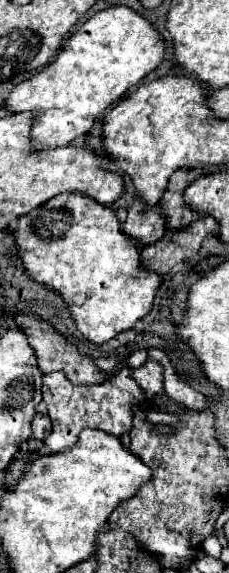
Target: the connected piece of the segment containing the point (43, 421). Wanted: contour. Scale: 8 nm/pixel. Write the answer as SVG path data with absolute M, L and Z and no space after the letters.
M36 416L32 420L32 434L36 438L40 438L40 440L44 440L46 434L50 434L50 428L52 428L52 424L50 424L48 416Z

